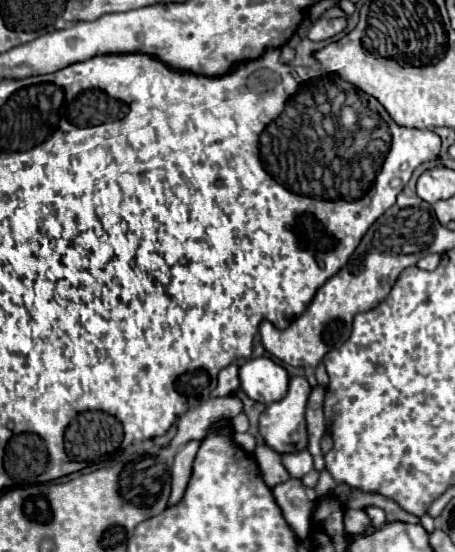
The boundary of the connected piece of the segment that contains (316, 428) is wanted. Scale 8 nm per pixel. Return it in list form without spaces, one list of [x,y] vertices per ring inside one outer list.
[[[315,387],[311,391],[309,403],[307,403],[307,433],[309,433],[307,450],[313,455],[315,469],[319,469],[319,471],[325,469],[323,453],[319,449],[321,435],[325,433],[327,426],[325,417],[323,417],[323,395],[325,395],[325,389],[323,387]]]

